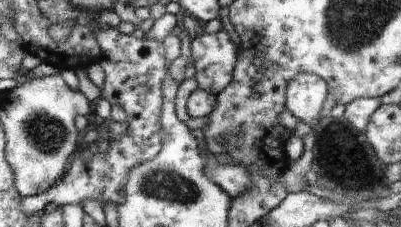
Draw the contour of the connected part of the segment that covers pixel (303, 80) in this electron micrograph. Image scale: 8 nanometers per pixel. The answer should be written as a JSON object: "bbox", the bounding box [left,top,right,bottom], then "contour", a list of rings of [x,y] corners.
{"bbox":[285,72,328,127],"contour":[[[299,72],[287,82],[287,87],[285,88],[286,108],[299,121],[303,121],[308,125],[311,124],[310,126],[314,127],[319,122],[317,118],[321,116],[321,110],[323,110],[327,95],[328,86],[319,76],[309,72]]]}

